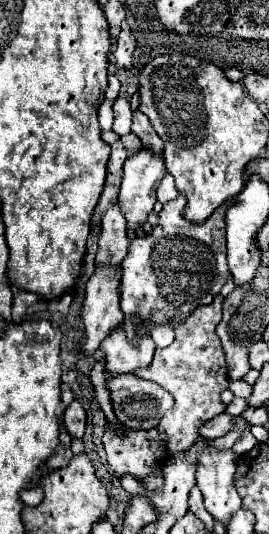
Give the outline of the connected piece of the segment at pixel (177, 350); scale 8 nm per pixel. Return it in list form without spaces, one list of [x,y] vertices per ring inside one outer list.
[[[215,296],[209,306],[199,306],[185,320],[177,320],[175,340],[167,348],[157,348],[153,362],[145,368],[139,368],[135,376],[157,382],[163,386],[175,400],[173,408],[165,412],[159,426],[153,430],[127,430],[119,434],[109,422],[105,424],[103,446],[107,452],[107,462],[113,468],[117,478],[133,476],[135,480],[145,480],[153,474],[153,466],[165,462],[171,456],[185,454],[195,440],[199,438],[199,428],[207,420],[225,412],[221,402],[221,392],[229,388],[229,376],[225,368],[225,356],[221,342],[217,340],[215,328],[221,322],[221,304],[223,296]]]

